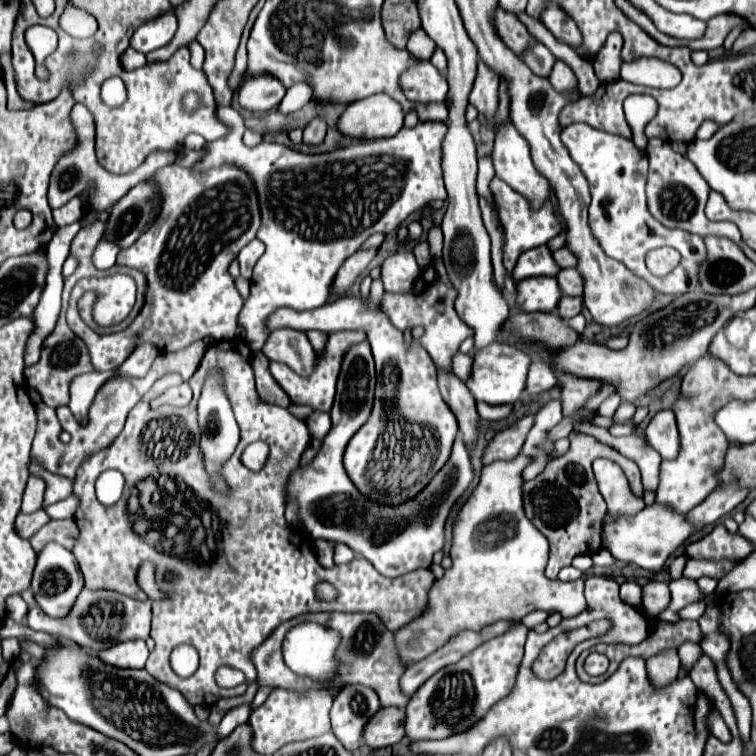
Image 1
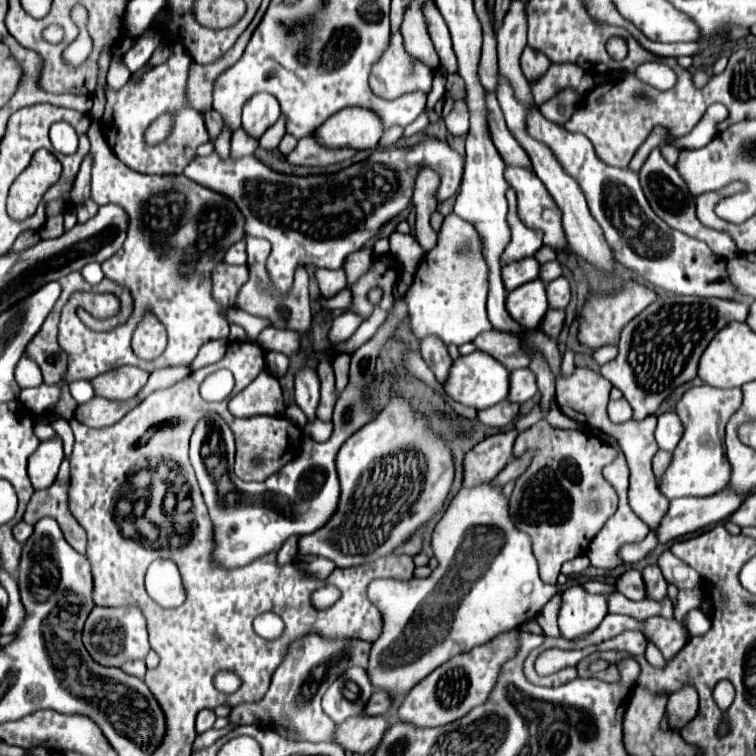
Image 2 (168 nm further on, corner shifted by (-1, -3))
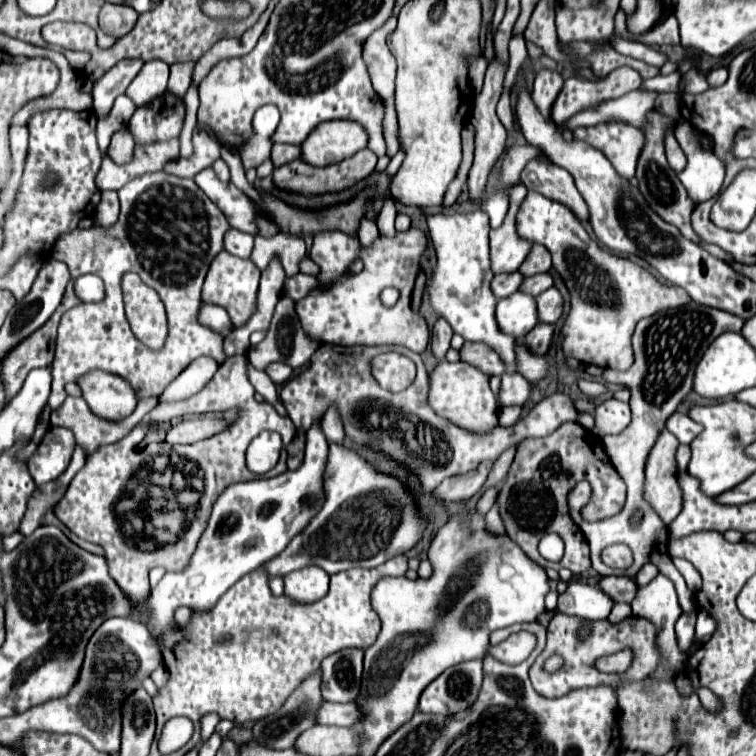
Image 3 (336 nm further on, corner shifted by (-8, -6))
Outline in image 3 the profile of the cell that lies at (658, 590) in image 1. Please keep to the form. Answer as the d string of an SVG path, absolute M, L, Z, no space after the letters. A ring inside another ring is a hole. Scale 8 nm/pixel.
M605 576L599 582L601 590L605 590L615 602L627 602L631 604L637 594L637 582L635 578L627 576Z

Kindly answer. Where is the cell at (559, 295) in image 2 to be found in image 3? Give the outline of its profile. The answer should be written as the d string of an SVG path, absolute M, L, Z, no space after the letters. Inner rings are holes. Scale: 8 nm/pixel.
M549 288L537 296L537 312L539 322L555 324L563 314L563 296L557 288Z

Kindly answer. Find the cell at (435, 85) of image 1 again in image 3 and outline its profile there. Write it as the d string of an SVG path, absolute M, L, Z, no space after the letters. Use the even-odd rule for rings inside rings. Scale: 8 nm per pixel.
M393 14L381 30L375 30L373 36L369 36L369 42L365 42L363 58L369 68L369 76L373 82L373 90L383 98L393 98L395 96L395 76L397 76L397 62L391 56L387 36L395 30L397 26L397 16Z

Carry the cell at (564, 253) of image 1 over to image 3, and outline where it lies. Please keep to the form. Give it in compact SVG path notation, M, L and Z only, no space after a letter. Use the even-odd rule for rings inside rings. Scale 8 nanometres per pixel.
M549 272L545 274L535 274L535 276L529 276L525 278L525 282L521 284L521 292L529 292L533 296L549 290L553 286L553 276Z

